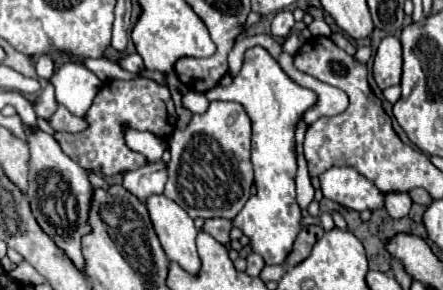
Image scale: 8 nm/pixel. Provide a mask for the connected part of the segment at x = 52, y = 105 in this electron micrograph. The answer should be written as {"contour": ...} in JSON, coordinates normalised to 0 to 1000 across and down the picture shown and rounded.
{"contour":[[[111,283],[106,297],[102,297],[102,310],[84,331],[84,345],[74,352],[74,372],[79,372],[79,393],[84,393],[84,407],[97,407],[97,414],[111,414],[120,393],[124,393],[124,379],[129,379],[129,345],[124,345],[124,303],[120,303],[120,290]]]}

